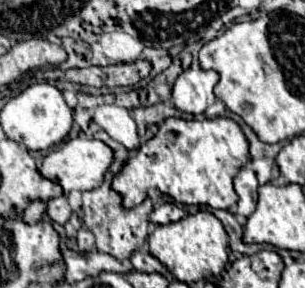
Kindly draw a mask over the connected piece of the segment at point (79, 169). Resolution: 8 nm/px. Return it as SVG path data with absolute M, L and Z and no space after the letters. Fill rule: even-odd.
M80 135L72 141L66 141L60 145L60 149L52 151L50 155L44 157L44 161L38 165L38 171L58 183L64 191L64 195L68 195L72 189L78 189L78 191L90 191L94 187L98 187L104 179L104 171L108 169L112 161L112 149L106 147L102 141L98 139L88 139L86 135Z

